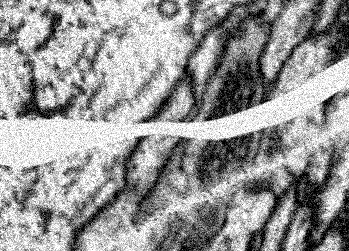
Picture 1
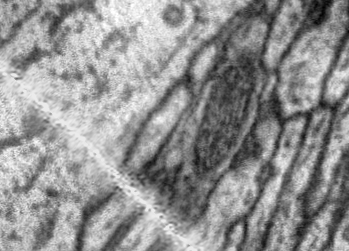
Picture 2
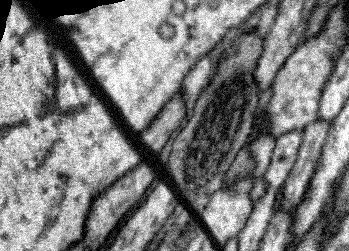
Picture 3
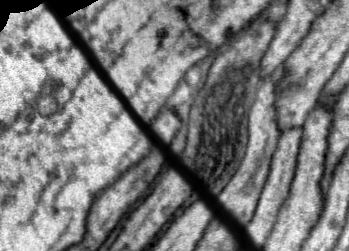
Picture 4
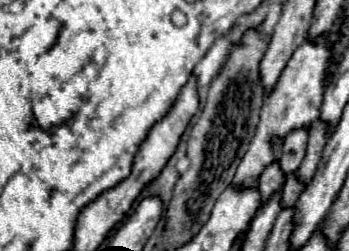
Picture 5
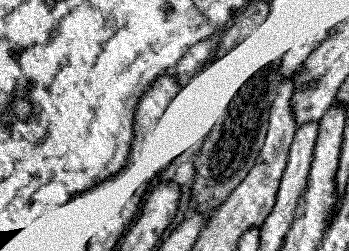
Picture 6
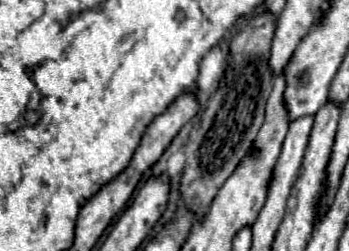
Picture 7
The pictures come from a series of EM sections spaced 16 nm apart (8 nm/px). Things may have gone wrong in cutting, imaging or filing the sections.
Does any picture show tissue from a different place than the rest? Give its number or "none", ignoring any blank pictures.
none

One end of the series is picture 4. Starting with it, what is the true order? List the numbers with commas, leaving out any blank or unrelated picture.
4, 6, 7, 2, 3, 1, 5

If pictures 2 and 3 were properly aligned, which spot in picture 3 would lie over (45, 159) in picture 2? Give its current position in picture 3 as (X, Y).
(56, 140)

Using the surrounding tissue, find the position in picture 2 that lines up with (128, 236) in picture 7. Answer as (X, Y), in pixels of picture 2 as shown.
(137, 243)

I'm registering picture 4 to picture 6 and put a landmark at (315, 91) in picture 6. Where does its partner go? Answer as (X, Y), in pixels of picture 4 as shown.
(295, 97)

